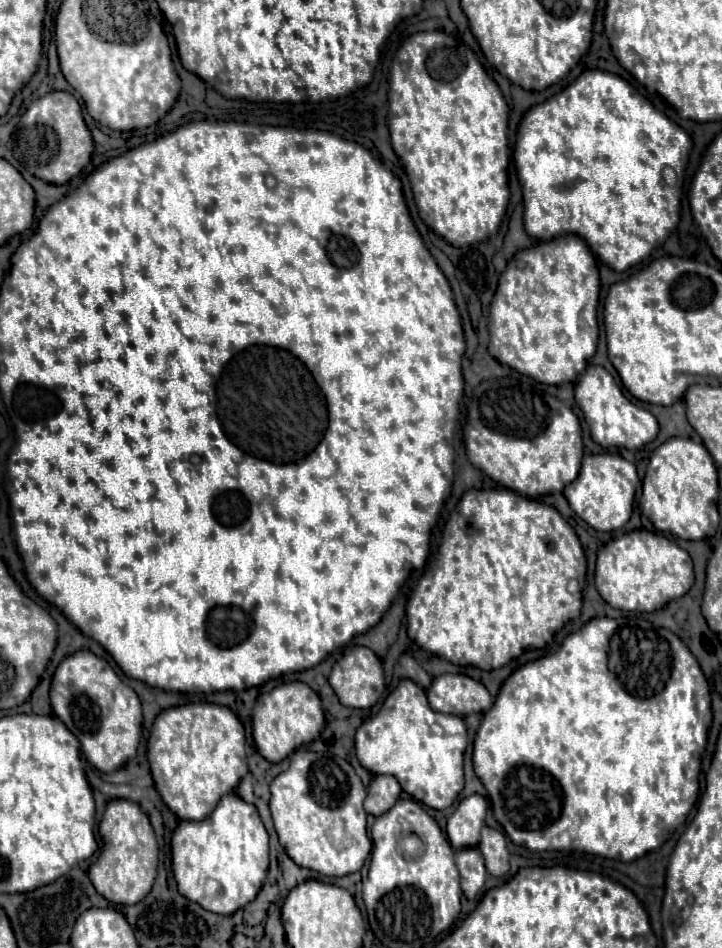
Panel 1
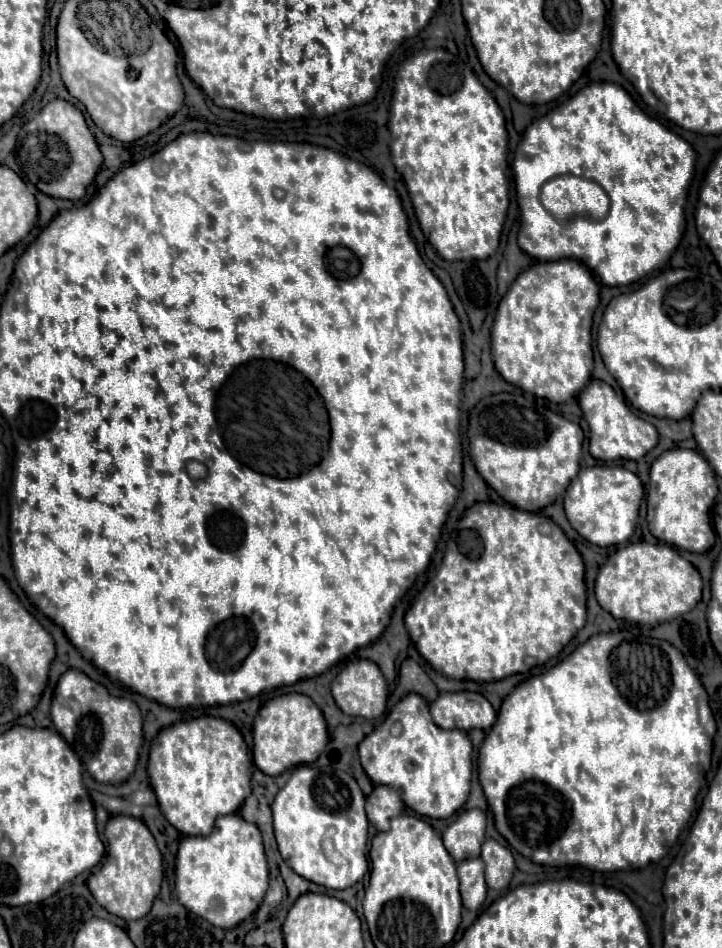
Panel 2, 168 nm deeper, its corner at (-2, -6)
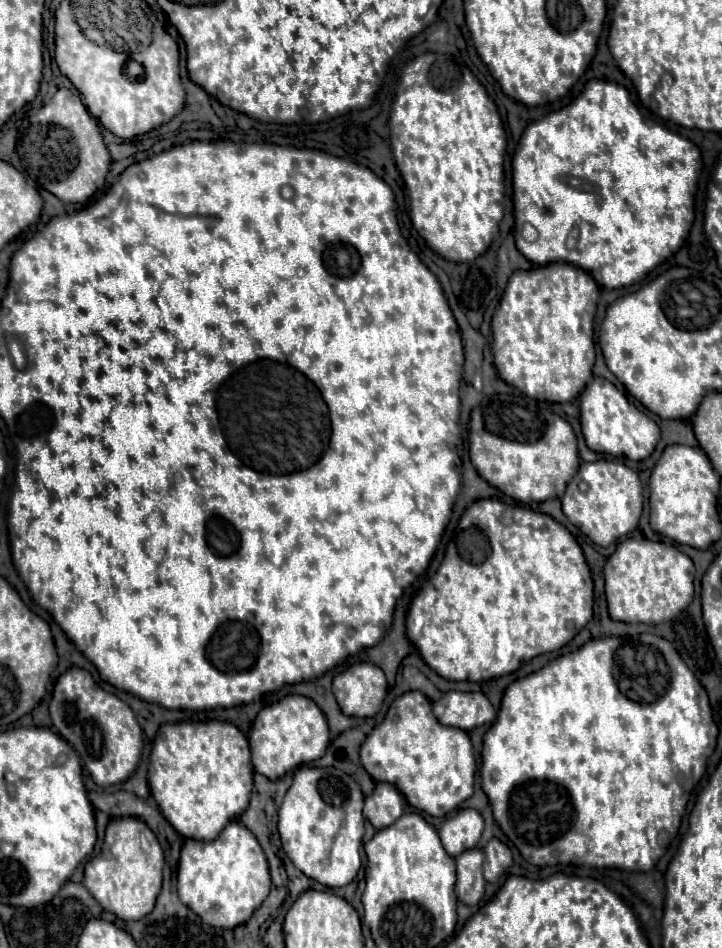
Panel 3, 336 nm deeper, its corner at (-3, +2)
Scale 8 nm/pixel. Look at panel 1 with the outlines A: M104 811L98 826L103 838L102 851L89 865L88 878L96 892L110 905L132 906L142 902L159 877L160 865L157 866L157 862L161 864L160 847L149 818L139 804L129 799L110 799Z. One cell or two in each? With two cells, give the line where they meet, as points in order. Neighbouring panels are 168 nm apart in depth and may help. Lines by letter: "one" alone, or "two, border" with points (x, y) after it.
A: one

